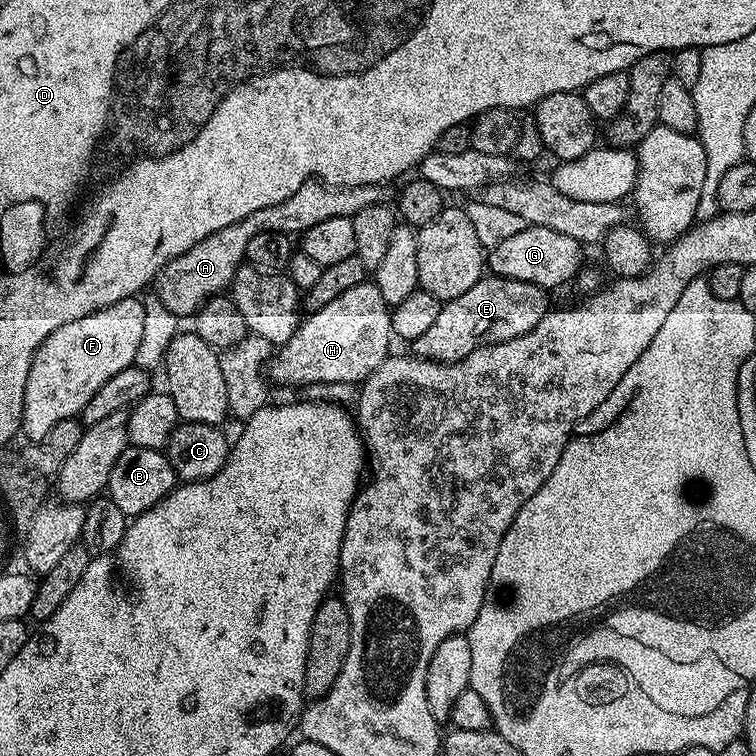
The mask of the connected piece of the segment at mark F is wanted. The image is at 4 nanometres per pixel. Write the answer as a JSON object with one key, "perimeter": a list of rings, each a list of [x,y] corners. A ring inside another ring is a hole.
{"perimeter":[[[131,296],[54,330],[54,334],[38,346],[34,362],[30,362],[22,414],[23,435],[28,435],[32,442],[46,438],[58,422],[79,417],[86,402],[90,402],[114,374],[133,367],[144,322],[142,299]]]}

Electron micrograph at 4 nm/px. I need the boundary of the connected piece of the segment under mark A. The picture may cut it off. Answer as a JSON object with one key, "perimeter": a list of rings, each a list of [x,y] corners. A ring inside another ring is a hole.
{"perimeter":[[[309,182],[303,184],[286,202],[278,202],[278,206],[266,206],[266,210],[254,210],[254,214],[246,214],[242,222],[234,222],[234,226],[226,226],[190,246],[186,254],[178,254],[154,281],[154,293],[162,300],[162,305],[176,317],[191,317],[201,304],[210,296],[219,296],[231,285],[234,274],[240,265],[245,263],[246,246],[250,246],[250,238],[259,232],[283,232],[285,234],[302,234],[310,230],[310,226],[318,226],[318,222],[326,222],[326,218],[342,218],[353,216],[371,204],[383,204],[389,198],[387,187],[379,184],[370,186],[350,186],[334,188],[330,184]]]}

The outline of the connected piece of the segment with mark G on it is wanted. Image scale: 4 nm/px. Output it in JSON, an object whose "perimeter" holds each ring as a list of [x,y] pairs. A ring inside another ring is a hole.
{"perimeter":[[[529,224],[514,234],[514,238],[498,242],[498,246],[487,253],[486,268],[493,276],[514,278],[518,282],[530,282],[545,290],[553,290],[581,271],[580,252],[582,245],[567,234],[558,234],[558,230],[546,230],[546,226]]]}

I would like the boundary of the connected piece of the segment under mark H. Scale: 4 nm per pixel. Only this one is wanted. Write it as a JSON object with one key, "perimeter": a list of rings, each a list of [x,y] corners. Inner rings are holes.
{"perimeter":[[[365,282],[358,286],[353,286],[350,290],[346,290],[346,294],[341,294],[339,298],[334,298],[334,302],[330,302],[327,306],[322,306],[322,310],[308,312],[307,315],[301,319],[300,327],[297,328],[296,333],[294,333],[287,342],[279,345],[279,347],[275,349],[272,359],[268,362],[266,376],[273,385],[302,384],[302,386],[309,386],[312,384],[346,383],[356,386],[363,382],[371,372],[378,370],[378,366],[390,354],[391,348],[388,347],[390,347],[391,344],[394,344],[394,337],[392,334],[392,314],[390,311],[390,305],[386,302],[386,298],[382,298],[382,290],[378,290],[376,283]]]}

